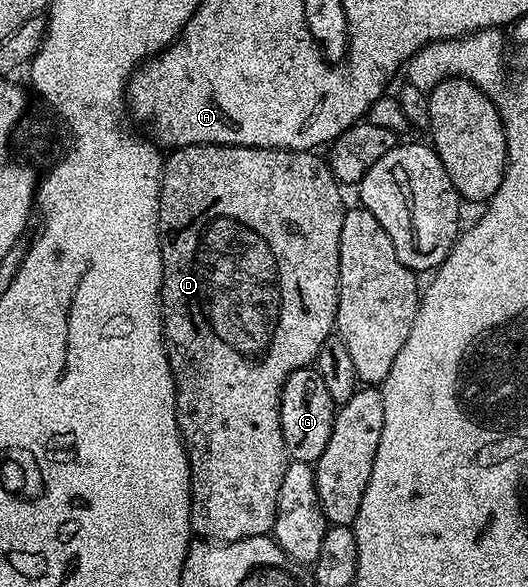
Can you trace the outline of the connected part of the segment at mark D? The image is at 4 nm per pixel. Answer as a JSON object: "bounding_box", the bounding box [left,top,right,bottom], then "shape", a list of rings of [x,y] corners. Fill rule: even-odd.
{"bounding_box":[158,146,347,544],"shape":[[[180,146],[171,149],[165,155],[162,164],[162,187],[158,201],[158,241],[162,244],[162,340],[166,347],[168,364],[174,373],[174,395],[176,396],[176,416],[178,417],[178,432],[182,443],[186,446],[186,454],[190,457],[190,529],[199,539],[211,544],[220,542],[235,542],[261,534],[269,535],[274,529],[276,508],[280,496],[280,482],[284,480],[284,472],[288,465],[288,455],[284,444],[284,432],[280,428],[280,400],[282,389],[292,372],[305,370],[317,359],[320,344],[328,340],[336,330],[338,321],[338,281],[340,280],[340,227],[344,224],[347,203],[342,203],[340,183],[330,171],[330,163],[318,152],[309,150],[269,150],[259,146]]]}

